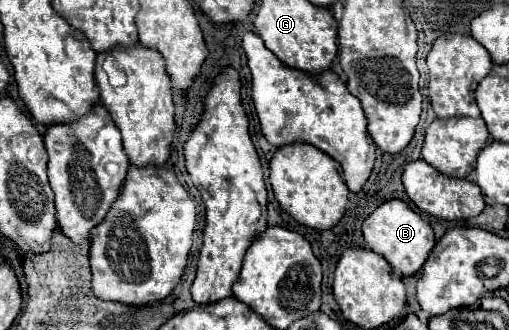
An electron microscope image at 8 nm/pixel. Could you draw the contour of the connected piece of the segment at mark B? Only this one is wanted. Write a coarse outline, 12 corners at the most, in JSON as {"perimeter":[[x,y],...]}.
{"perimeter":[[399,199],[365,219],[363,237],[405,277],[435,247],[431,225]]}

